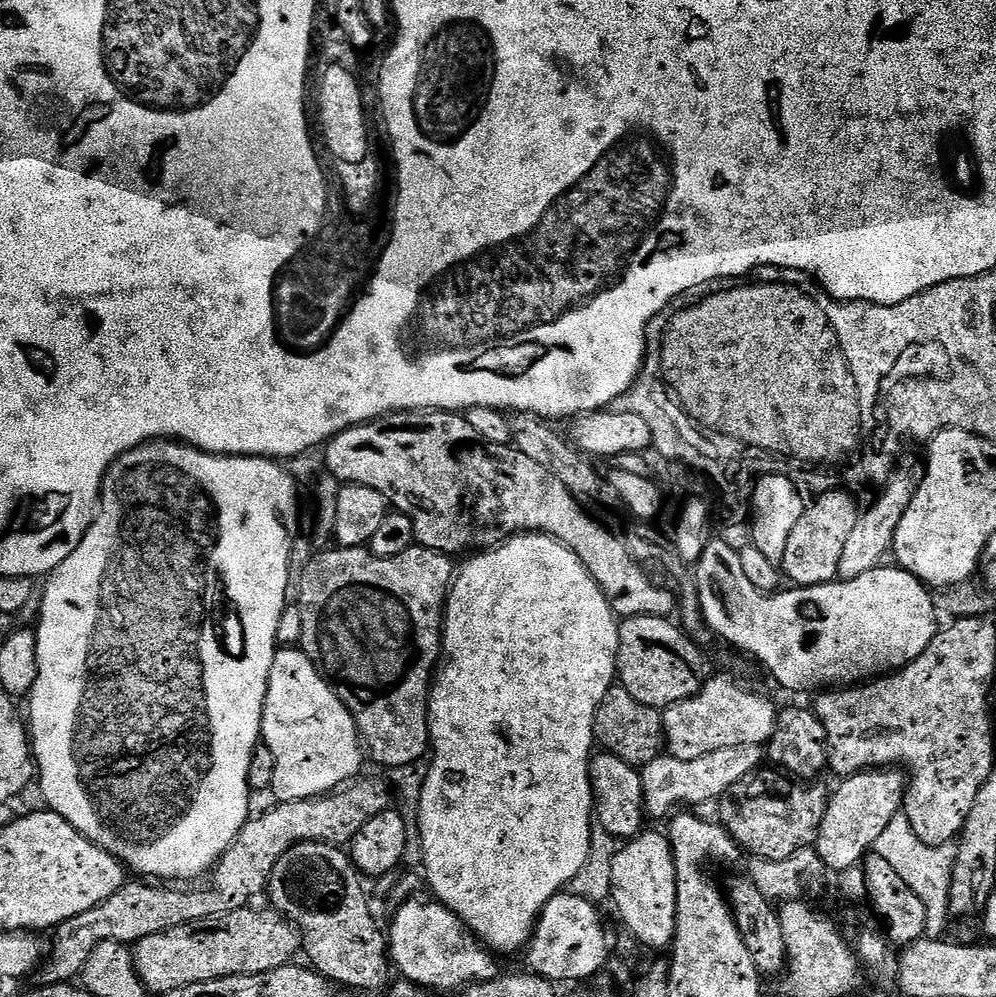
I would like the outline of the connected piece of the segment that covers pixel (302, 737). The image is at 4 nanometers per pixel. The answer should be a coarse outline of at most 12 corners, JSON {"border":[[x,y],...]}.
{"border":[[299,647],[277,651],[260,735],[277,801],[361,775],[352,711]]}

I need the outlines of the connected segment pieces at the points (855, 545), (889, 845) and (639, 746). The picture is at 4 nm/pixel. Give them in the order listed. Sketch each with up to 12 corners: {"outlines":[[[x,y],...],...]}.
{"outlines":[[[904,454],[849,535],[837,577],[879,567],[926,475]],[[902,814],[874,855],[922,898],[925,933],[945,935],[956,850],[930,846]],[[613,686],[596,711],[594,740],[622,762],[662,754],[657,709]]]}

